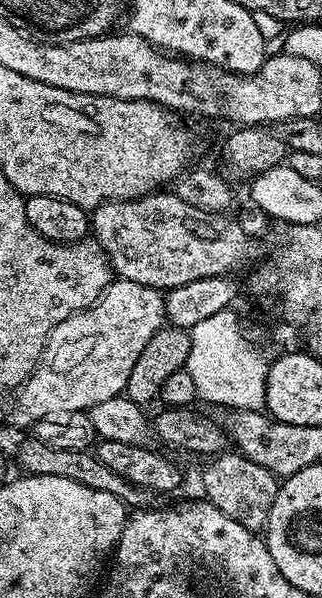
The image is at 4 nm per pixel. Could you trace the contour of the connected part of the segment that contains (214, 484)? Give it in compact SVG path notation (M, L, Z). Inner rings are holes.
M225 452L207 459L204 471L200 474L200 482L204 485L203 497L217 506L226 516L238 520L248 530L263 531L268 525L270 508L274 504L274 496L278 496L280 482L262 464L254 464L254 460L244 457L239 452Z

